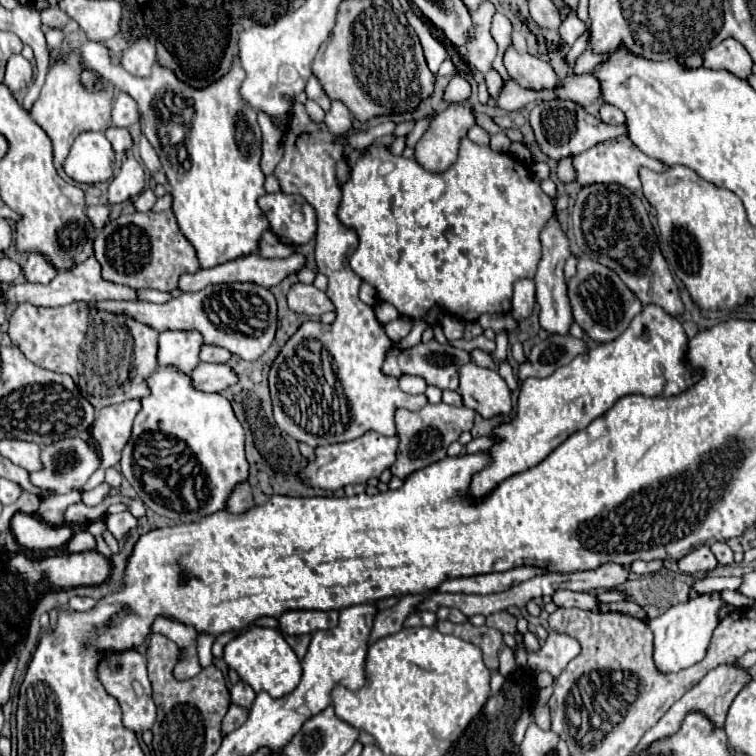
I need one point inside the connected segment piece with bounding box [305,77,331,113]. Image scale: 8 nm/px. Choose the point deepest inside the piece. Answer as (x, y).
(314, 91)

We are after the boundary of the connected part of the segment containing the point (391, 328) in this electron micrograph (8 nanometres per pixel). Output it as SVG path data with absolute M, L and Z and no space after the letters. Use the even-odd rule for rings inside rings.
M395 319L395 321L387 323L385 329L387 329L387 335L389 335L393 341L401 341L401 339L411 331L411 321Z

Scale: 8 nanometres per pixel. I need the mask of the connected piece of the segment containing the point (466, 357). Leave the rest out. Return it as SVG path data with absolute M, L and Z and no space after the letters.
M431 339L429 343L419 343L415 345L413 349L405 351L405 353L399 353L397 347L393 347L387 355L387 361L383 365L383 371L387 375L393 375L393 377L399 377L403 373L409 373L409 375L419 375L423 377L429 385L435 385L439 389L451 389L451 391L457 391L459 387L459 367L471 363L471 353L469 351L463 351L463 349L457 349L453 345L439 345L435 339Z

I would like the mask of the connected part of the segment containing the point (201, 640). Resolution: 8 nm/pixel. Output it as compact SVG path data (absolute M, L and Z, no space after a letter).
M201 633L197 637L197 651L199 651L199 661L201 661L201 667L207 667L211 661L213 661L213 655L211 655L211 645L215 641L215 635L211 633Z

